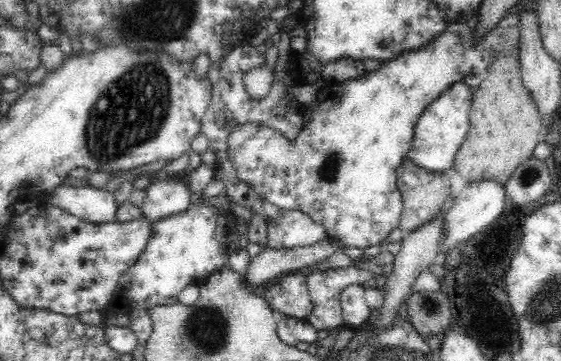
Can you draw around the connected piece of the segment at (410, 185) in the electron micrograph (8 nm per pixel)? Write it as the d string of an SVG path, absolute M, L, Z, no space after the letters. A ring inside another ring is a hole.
M408 156L403 159L396 170L396 186L401 193L402 212L399 218L399 228L406 235L417 230L420 226L430 223L437 215L443 212L443 206L452 200L449 176L435 174L418 167Z

